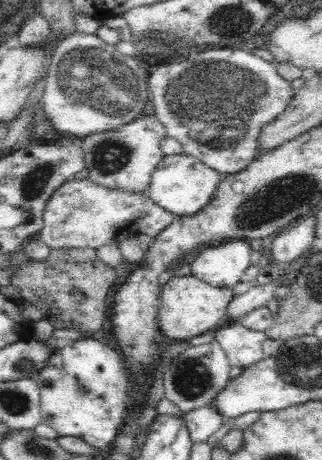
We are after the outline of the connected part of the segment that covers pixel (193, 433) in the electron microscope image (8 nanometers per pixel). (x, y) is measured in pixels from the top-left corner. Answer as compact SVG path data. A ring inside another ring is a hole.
M210 405L185 412L184 419L192 443L207 442L225 422L222 415L218 415L218 411Z

